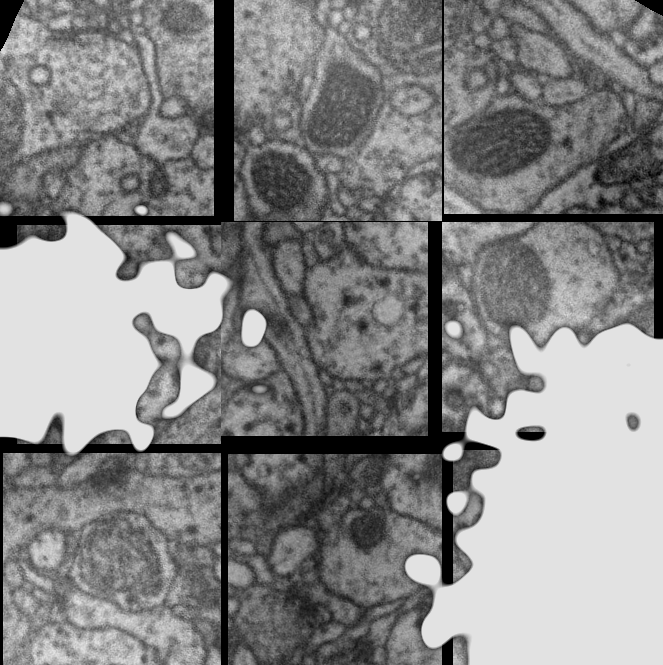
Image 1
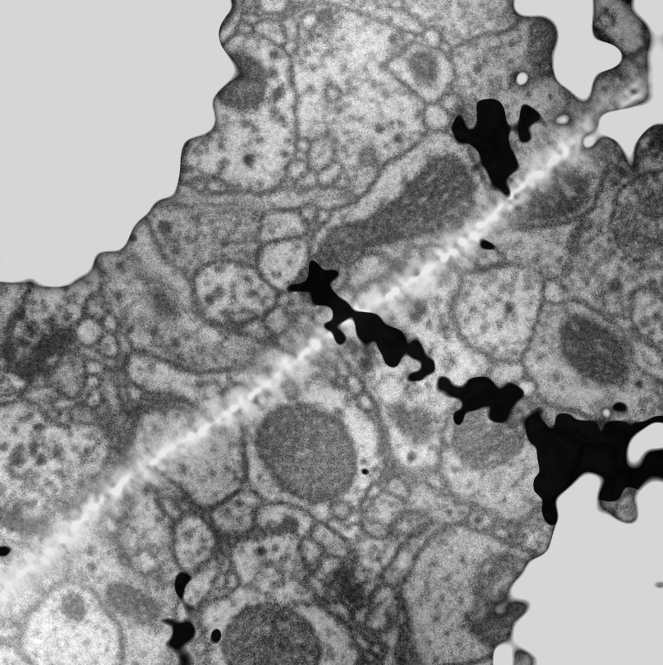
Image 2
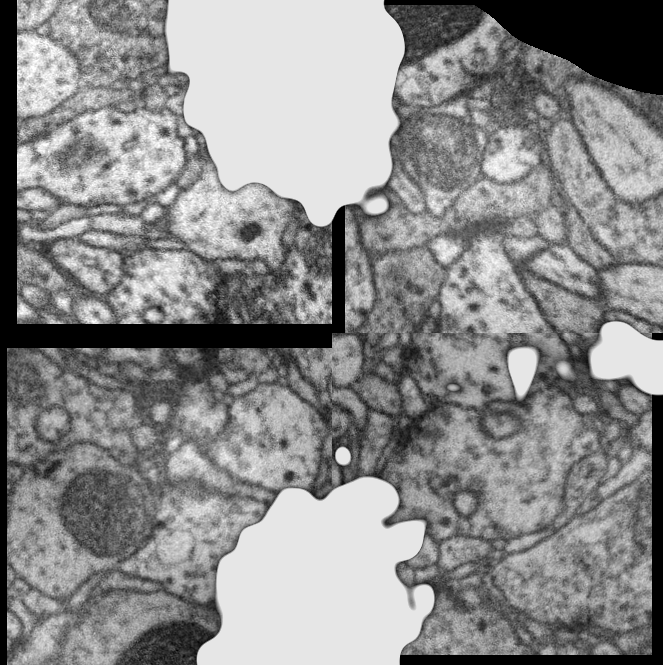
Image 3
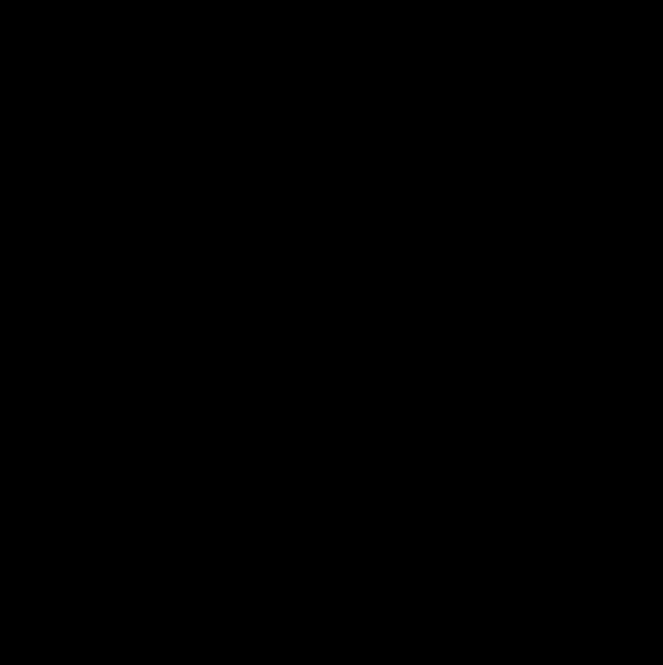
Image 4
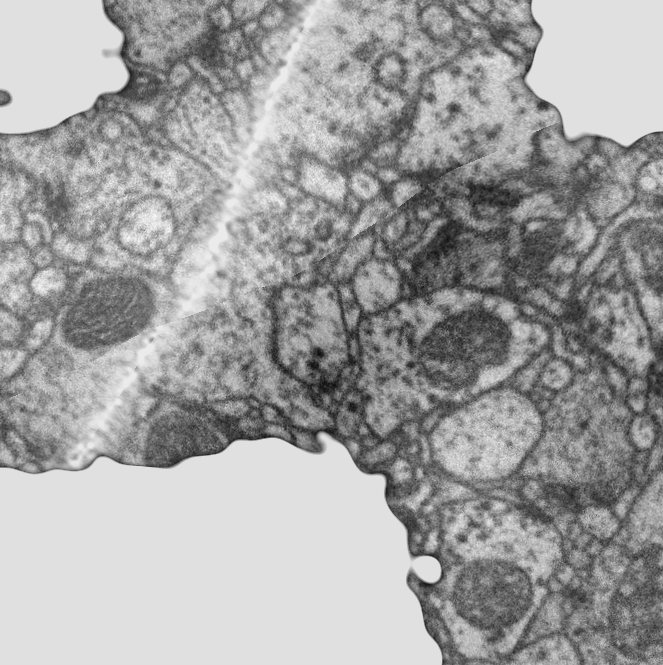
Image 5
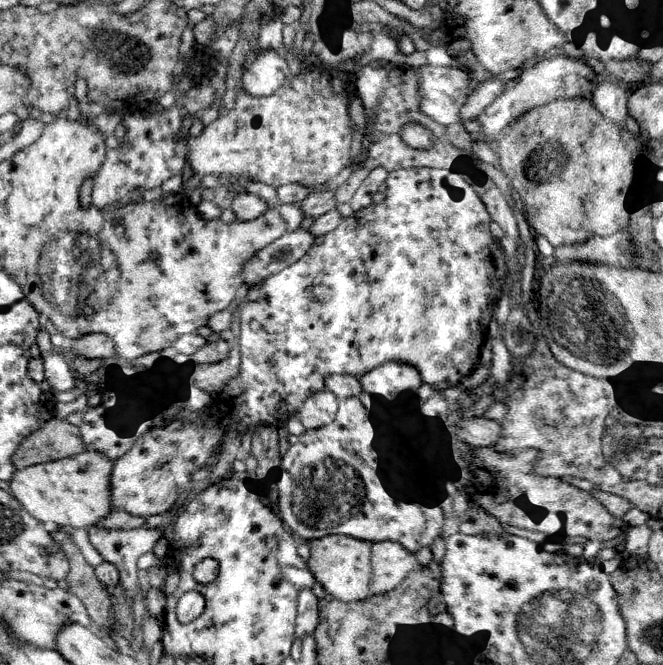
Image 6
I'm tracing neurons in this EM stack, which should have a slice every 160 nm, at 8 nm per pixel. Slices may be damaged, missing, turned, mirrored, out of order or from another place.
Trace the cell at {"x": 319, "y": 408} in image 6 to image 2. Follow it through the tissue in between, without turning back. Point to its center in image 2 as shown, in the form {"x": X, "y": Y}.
{"x": 281, "y": 264}

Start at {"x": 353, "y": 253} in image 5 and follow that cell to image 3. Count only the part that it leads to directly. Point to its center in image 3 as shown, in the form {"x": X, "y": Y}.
{"x": 372, "y": 391}

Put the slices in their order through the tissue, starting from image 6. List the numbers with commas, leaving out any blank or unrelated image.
6, 5, 3, 1, 2

